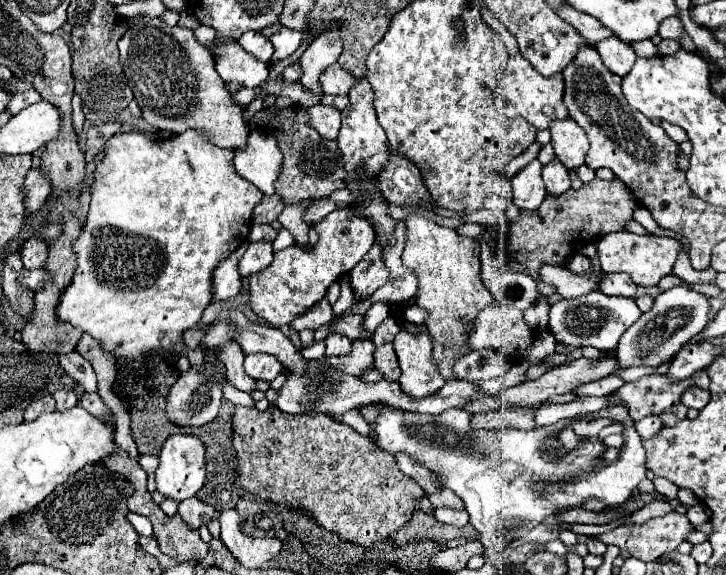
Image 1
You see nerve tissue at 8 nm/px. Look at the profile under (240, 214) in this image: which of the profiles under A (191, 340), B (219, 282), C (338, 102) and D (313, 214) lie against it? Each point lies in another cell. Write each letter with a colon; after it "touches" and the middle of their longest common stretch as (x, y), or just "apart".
A: touches (189, 329)
B: touches (218, 264)
C: apart
D: apart

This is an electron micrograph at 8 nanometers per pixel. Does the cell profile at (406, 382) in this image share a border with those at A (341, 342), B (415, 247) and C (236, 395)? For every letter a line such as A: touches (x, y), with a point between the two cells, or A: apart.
A: apart
B: touches (432, 353)
C: apart

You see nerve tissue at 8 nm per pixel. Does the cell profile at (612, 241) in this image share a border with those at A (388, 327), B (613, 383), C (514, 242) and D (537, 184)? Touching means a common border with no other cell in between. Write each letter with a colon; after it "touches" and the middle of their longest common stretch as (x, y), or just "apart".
A: apart
B: apart
C: touches (609, 234)
D: apart

